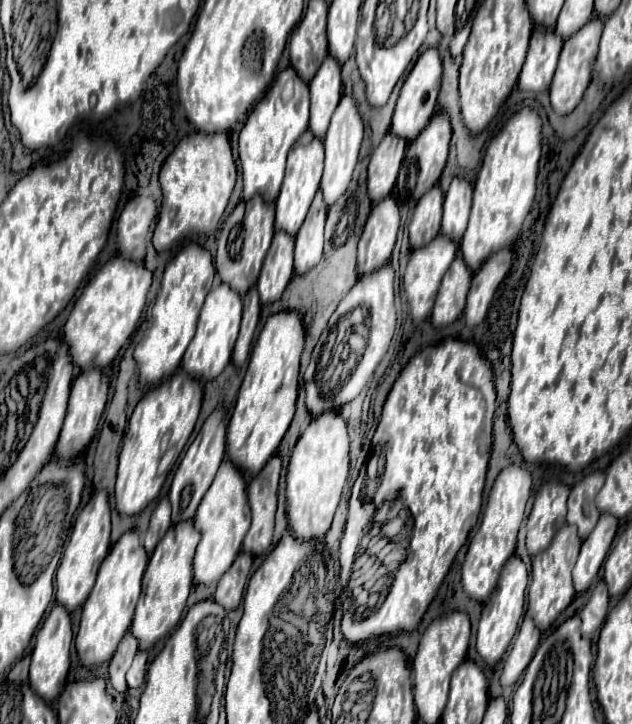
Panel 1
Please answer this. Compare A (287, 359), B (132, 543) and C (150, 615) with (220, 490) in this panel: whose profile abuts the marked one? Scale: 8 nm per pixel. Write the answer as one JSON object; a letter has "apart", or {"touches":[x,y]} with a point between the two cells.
{"A":{"touches":[235,465]},"B":"apart","C":{"touches":[195,550]}}

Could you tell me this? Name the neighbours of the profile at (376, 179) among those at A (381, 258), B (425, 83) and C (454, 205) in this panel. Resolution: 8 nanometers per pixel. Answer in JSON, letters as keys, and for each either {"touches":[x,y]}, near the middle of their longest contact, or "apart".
{"A":{"touches":[382,199]},"B":{"touches":[398,136]},"C":"apart"}

